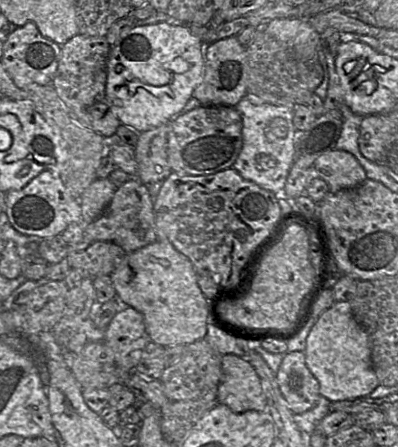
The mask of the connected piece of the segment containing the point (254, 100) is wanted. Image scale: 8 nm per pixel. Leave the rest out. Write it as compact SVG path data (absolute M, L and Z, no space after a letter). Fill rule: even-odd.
M247 93L235 106L242 119L242 148L232 165L246 180L273 193L285 187L289 171L295 161L297 129L293 123L294 108L278 106L263 101L258 96ZM275 118L286 121L287 135L275 142L267 140L264 129Z

